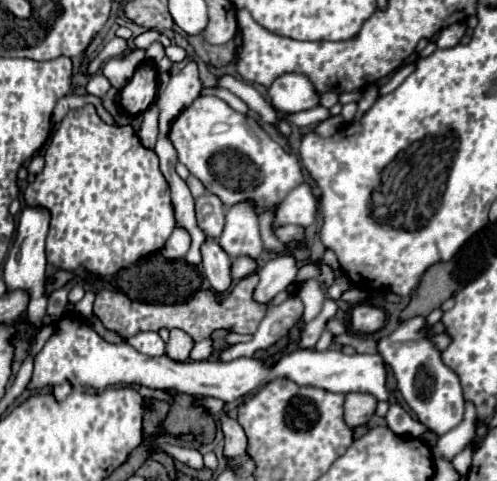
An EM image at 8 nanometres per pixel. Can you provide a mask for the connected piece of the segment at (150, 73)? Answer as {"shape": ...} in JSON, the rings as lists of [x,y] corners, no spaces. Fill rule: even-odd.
{"shape":[[[142,63],[134,71],[132,79],[118,93],[118,105],[122,113],[128,115],[144,113],[156,101],[156,89],[158,89],[156,69],[148,63]]]}

